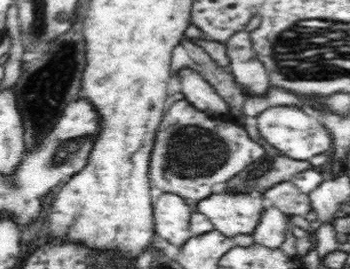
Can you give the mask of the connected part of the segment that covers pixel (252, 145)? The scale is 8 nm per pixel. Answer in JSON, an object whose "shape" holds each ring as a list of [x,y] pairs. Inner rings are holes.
{"shape":[[[182,99],[170,105],[168,113],[161,119],[149,172],[153,185],[158,189],[200,202],[225,186],[250,163],[258,161],[262,155],[262,146],[254,142],[235,120],[209,116],[188,100]]]}

